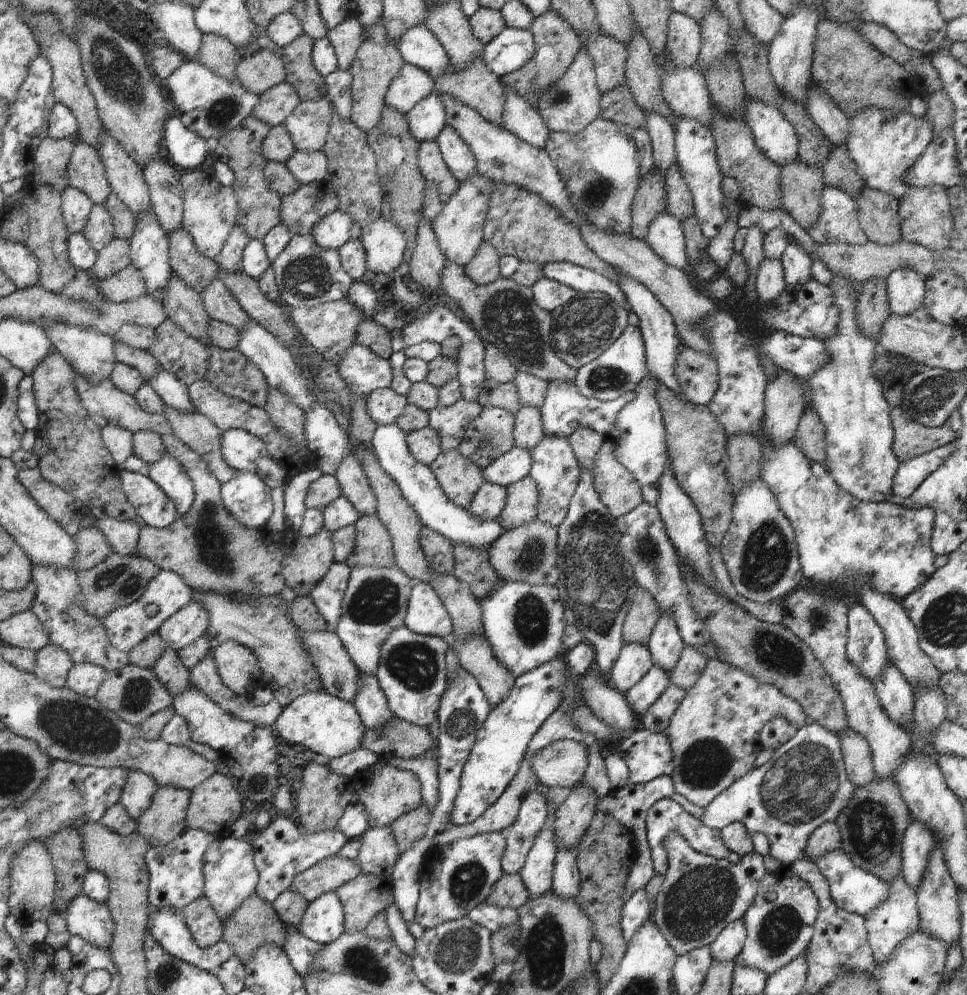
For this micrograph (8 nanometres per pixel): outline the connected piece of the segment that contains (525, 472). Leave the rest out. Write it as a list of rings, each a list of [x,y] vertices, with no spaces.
[[[514,446],[483,469],[484,480],[507,487],[529,475],[532,461],[529,450]]]

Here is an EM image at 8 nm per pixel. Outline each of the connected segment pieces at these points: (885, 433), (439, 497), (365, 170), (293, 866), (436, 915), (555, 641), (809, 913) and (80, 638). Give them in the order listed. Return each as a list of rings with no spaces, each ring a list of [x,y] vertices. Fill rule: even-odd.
[[[834,276],[828,286],[832,289],[839,310],[837,334],[825,339],[829,360],[808,382],[811,388],[812,409],[818,413],[825,428],[827,468],[836,484],[862,502],[888,501],[893,494],[893,478],[899,460],[893,453],[893,426],[890,405],[883,395],[883,385],[871,368],[879,344],[866,336],[855,321],[856,292],[845,277]]]
[[[396,424],[378,425],[373,434],[372,449],[382,468],[396,481],[408,504],[418,514],[424,527],[431,528],[454,543],[472,548],[486,549],[504,532],[507,531],[498,520],[486,521],[472,516],[466,509],[456,506],[442,490],[435,474],[429,466],[418,462],[410,454],[405,432]]]
[[[334,110],[326,146],[321,151],[328,158],[325,184],[336,193],[339,200],[338,209],[350,214],[362,229],[366,224],[381,218],[382,190],[380,190],[380,178],[376,174],[375,153],[367,141],[367,133],[351,120],[342,120]]]
[[[281,816],[271,822],[262,834],[250,836],[253,861],[259,872],[255,893],[267,903],[273,903],[282,892],[290,889],[297,874],[304,872],[322,859],[336,856],[349,839],[338,829],[326,829],[320,832],[303,829],[303,834],[300,832],[300,827],[295,817]]]
[[[501,832],[460,838],[439,849],[433,846],[419,874],[419,901],[415,913],[417,923],[426,930],[468,917],[469,911],[484,903],[492,894],[493,886],[502,878],[504,849],[505,840]]]
[[[501,579],[485,599],[478,601],[483,634],[493,653],[514,676],[522,676],[545,662],[556,658],[563,650],[561,638],[567,622],[564,605],[556,585],[529,585]]]
[[[781,866],[777,871],[767,872],[759,885],[754,902],[748,906],[743,916],[747,937],[742,952],[736,958],[737,964],[761,970],[767,977],[772,976],[807,950],[813,937],[818,911],[819,902],[811,886],[796,875],[791,867]]]
[[[31,563],[31,581],[36,585],[36,592],[30,610],[42,623],[50,645],[64,649],[75,665],[92,663],[105,671],[113,671],[129,664],[129,654],[108,642],[102,620],[89,615],[79,604],[80,585],[76,571]]]

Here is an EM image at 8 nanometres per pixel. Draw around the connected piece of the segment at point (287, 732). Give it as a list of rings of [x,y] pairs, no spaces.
[[[316,691],[299,696],[282,709],[275,720],[277,733],[292,744],[302,744],[309,748],[316,758],[341,757],[361,747],[364,723],[360,720],[356,707],[327,692]]]

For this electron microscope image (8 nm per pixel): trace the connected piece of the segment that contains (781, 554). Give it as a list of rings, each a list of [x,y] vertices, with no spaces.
[[[758,478],[749,483],[734,496],[734,499],[731,525],[719,544],[719,551],[730,580],[736,592],[749,601],[762,604],[772,603],[775,598],[781,601],[804,583],[794,527],[780,510],[779,502],[763,479]]]

